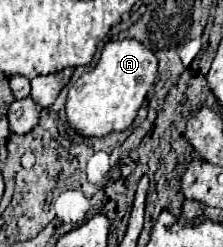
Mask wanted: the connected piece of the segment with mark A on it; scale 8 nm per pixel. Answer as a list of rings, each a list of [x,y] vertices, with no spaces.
[[[134,38],[106,42],[96,68],[82,74],[68,92],[68,122],[82,136],[106,136],[110,132],[122,132],[130,128],[148,90],[154,86],[156,76],[158,60],[144,44]]]

